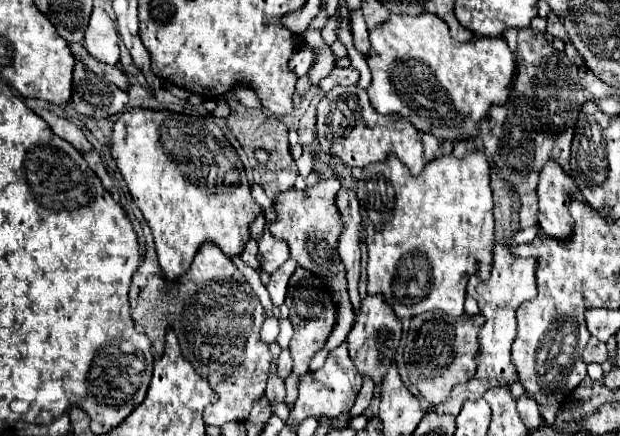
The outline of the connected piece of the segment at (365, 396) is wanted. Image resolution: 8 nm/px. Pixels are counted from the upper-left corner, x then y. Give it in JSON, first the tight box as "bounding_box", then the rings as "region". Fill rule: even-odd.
{"bounding_box":[349,378,374,419],"region":[[[362,378],[362,387],[355,399],[355,403],[349,412],[349,419],[357,415],[361,415],[364,410],[369,406],[374,394],[374,383],[370,378]]]}

